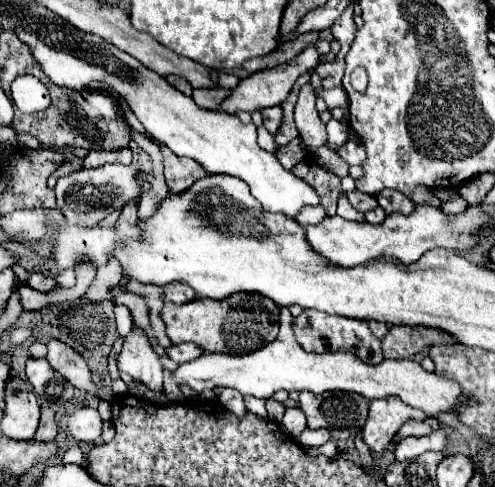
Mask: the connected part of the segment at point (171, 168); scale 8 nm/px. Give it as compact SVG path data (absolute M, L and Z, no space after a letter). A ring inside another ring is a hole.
M162 147L164 155L164 177L170 193L186 191L196 179L204 177L206 171L192 159L184 159L168 151L168 147Z

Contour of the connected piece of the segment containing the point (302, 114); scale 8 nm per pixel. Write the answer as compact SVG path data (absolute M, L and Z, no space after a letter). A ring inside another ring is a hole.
M306 83L302 89L300 89L300 95L298 95L298 103L296 103L296 109L294 109L294 121L296 121L296 127L298 127L298 133L304 141L306 147L322 147L328 139L326 135L326 125L320 121L320 115L314 107L314 89L310 83Z

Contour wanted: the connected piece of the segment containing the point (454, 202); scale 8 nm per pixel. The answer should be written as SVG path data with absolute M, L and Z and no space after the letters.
M459 194L454 196L452 199L442 202L441 209L442 211L449 215L449 214L459 214L467 208L466 200L460 197Z

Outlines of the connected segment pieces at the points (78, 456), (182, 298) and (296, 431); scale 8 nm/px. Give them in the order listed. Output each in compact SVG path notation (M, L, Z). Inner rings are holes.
M74 445L74 447L70 447L70 449L64 451L64 455L62 455L62 463L78 463L78 465L86 467L86 457L84 457L84 453L80 451L80 447Z
M170 283L170 287L164 287L164 293L162 293L162 303L168 305L184 305L184 303L190 303L198 299L198 295L184 283Z
M292 407L292 409L286 409L284 413L284 419L282 419L282 427L298 439L298 435L306 429L306 419L304 419L304 413L298 409L298 407Z

